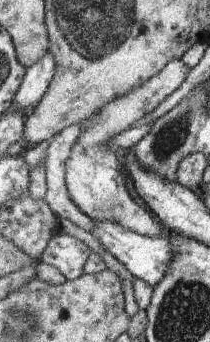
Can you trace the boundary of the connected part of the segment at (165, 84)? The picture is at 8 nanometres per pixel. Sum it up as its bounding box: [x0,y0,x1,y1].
[66,60,190,237]

